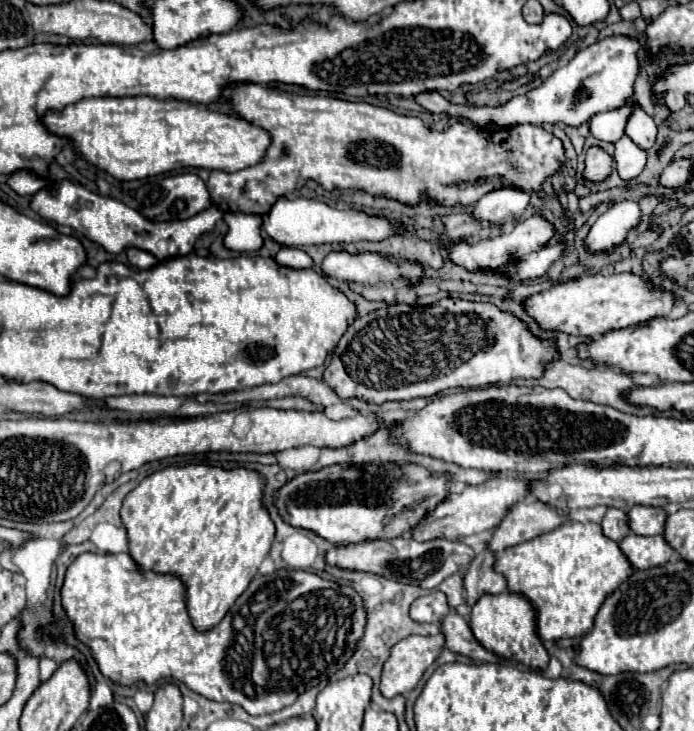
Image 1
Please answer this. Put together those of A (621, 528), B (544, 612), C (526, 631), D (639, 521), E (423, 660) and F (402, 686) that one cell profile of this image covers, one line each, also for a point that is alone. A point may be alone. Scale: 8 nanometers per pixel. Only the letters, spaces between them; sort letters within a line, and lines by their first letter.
A
B
C
D
E F

